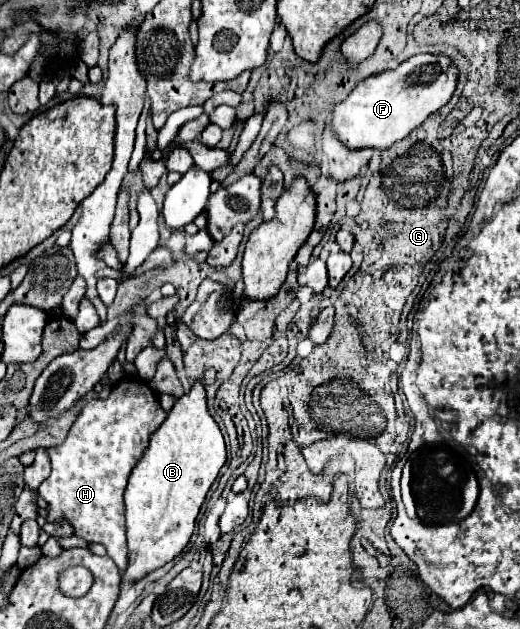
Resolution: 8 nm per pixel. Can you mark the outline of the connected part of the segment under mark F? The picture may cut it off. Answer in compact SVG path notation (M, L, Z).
M415 55L393 71L383 71L361 81L343 101L339 101L329 119L337 139L351 151L389 149L395 141L407 137L433 111L441 109L453 95L457 69L443 55Z

